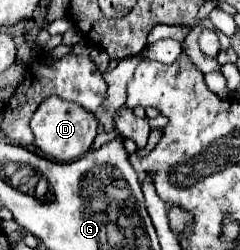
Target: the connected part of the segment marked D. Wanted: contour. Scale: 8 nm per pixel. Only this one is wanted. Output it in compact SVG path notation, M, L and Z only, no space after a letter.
M49 97L33 113L31 129L35 135L35 145L41 149L43 155L55 161L73 161L83 157L89 151L97 135L97 119L93 113L79 107L77 103L63 101L59 97Z

